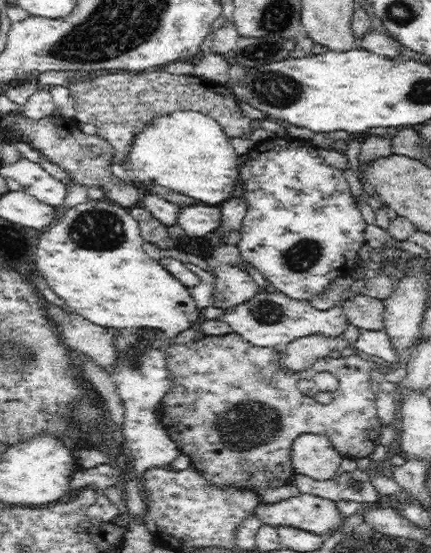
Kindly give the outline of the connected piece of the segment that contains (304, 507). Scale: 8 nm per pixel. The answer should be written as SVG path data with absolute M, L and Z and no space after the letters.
M307 493L275 503L261 501L254 513L265 525L292 526L324 536L341 528L347 517L339 511L335 501Z

